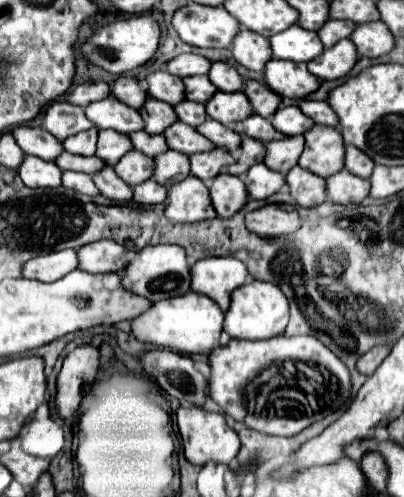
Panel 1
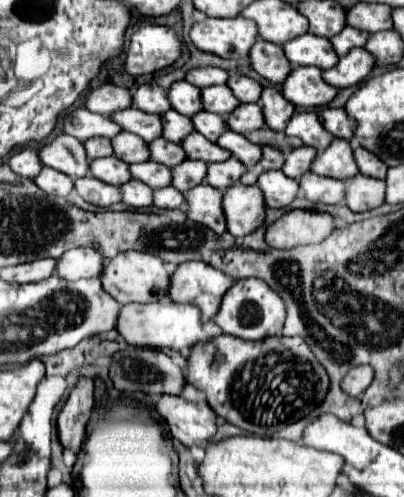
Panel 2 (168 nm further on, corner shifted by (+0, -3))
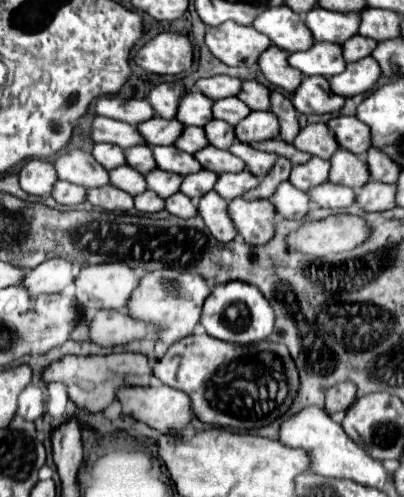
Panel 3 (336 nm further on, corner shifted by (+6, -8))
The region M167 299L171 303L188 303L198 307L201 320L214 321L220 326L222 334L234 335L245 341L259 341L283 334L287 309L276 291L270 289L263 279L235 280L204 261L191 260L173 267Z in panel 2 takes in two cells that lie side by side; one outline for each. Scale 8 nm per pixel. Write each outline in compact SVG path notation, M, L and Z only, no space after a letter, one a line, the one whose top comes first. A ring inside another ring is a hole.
M186 261L173 267L167 299L171 303L198 307L201 320L210 322L218 314L222 298L233 283L235 279L204 261Z
M250 277L235 280L212 321L220 326L222 334L234 335L245 341L259 341L283 334L286 311L284 301L276 291L270 289L263 279Z

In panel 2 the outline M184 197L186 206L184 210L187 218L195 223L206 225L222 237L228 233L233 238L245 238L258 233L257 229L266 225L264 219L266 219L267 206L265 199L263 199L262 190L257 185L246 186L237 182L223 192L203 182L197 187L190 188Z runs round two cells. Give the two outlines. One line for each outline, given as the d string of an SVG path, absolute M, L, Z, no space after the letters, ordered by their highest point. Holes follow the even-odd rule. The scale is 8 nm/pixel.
M203 182L197 187L190 188L184 197L184 210L188 219L206 225L222 237L226 235L227 221L222 208L223 191Z
M237 182L223 192L222 208L227 221L227 233L233 238L245 238L257 232L257 229L266 225L266 203L262 190L257 185L246 186Z

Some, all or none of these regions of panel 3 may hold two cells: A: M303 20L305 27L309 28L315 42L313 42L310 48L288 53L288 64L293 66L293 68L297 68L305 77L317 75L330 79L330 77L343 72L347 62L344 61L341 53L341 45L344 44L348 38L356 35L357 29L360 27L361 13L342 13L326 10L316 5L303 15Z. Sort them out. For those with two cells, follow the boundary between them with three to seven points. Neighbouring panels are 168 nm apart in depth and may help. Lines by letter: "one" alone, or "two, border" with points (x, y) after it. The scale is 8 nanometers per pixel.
A: two, border (315, 41), (324, 40), (340, 45)

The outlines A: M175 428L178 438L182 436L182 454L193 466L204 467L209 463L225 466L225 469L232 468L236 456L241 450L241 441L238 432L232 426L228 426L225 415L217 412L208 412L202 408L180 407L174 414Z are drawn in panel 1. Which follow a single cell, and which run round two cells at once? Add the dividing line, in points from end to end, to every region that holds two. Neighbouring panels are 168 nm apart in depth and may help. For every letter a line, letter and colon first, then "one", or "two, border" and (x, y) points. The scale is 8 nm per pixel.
A: one

